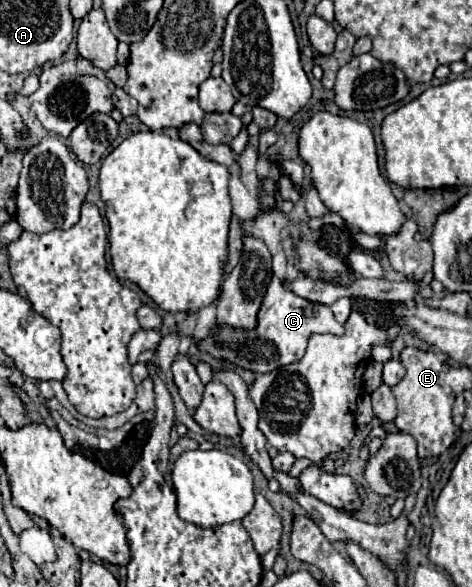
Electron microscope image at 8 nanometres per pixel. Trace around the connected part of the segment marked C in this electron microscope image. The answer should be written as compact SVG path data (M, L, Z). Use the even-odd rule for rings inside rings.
M272 279L262 299L262 307L258 311L258 327L254 331L236 331L232 327L214 327L212 337L200 343L200 351L208 351L212 357L230 361L232 365L240 365L242 369L256 373L270 373L282 365L298 363L304 357L308 347L308 339L314 333L330 333L344 335L344 325L340 325L330 311L330 307L306 301L294 295L284 287L280 279Z

